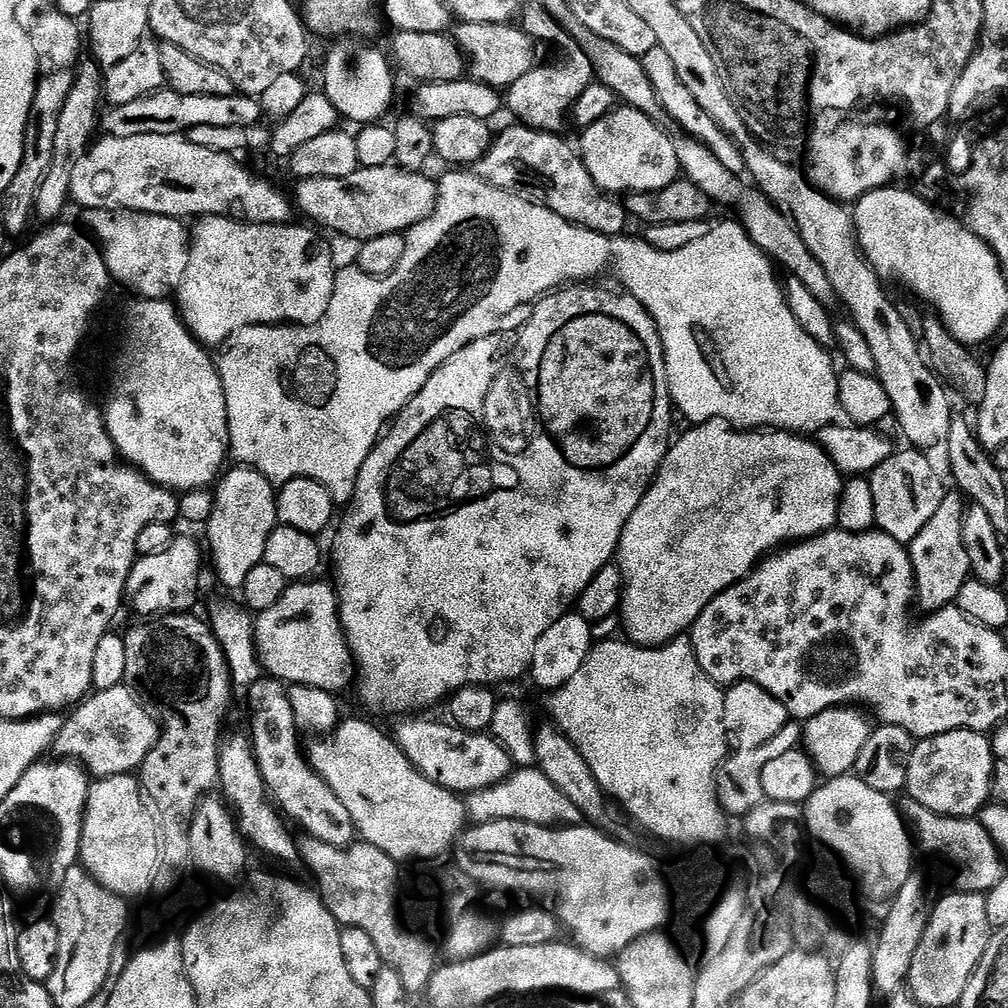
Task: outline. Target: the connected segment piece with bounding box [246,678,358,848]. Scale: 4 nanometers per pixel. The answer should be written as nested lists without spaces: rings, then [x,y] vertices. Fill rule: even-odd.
[[[261,678],[254,687],[247,689],[246,696],[252,707],[250,739],[256,750],[256,761],[260,764],[275,803],[293,825],[301,824],[309,837],[330,846],[347,848],[357,839],[356,827],[338,794],[334,794],[328,783],[312,771],[305,753],[304,756],[300,753],[301,737],[284,681]]]

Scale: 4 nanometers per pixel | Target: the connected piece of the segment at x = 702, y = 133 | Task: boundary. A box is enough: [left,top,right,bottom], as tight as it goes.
[642,47,745,174]

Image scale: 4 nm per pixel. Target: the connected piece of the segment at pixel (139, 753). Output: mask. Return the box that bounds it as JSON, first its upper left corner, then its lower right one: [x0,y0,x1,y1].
[54,684,161,777]

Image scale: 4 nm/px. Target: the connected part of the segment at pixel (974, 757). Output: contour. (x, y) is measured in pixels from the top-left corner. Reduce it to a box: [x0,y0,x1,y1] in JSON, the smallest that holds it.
[907,728,997,818]

